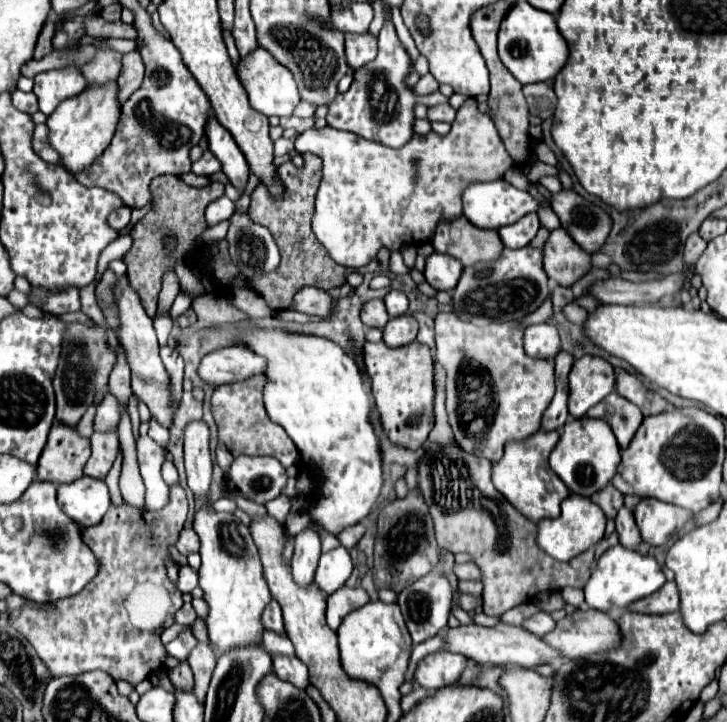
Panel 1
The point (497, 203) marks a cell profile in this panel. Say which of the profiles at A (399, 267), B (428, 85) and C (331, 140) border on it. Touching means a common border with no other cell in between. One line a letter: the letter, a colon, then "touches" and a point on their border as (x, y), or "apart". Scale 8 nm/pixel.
A: apart
B: apart
C: touches (470, 184)

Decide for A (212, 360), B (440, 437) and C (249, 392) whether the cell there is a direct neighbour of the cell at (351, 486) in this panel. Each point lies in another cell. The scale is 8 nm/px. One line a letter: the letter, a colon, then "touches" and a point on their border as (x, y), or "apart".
A: touches (254, 353)
B: apart
C: touches (274, 421)

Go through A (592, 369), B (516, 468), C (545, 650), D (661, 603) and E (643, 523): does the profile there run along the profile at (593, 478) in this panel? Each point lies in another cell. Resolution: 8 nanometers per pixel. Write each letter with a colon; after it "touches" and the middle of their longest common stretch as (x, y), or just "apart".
A: touches (577, 417)
B: touches (554, 471)
C: apart
D: apart
E: apart

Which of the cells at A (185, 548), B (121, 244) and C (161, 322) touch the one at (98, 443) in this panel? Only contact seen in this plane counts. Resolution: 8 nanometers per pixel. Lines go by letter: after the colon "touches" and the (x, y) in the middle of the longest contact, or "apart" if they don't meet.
A: apart
B: apart
C: apart

